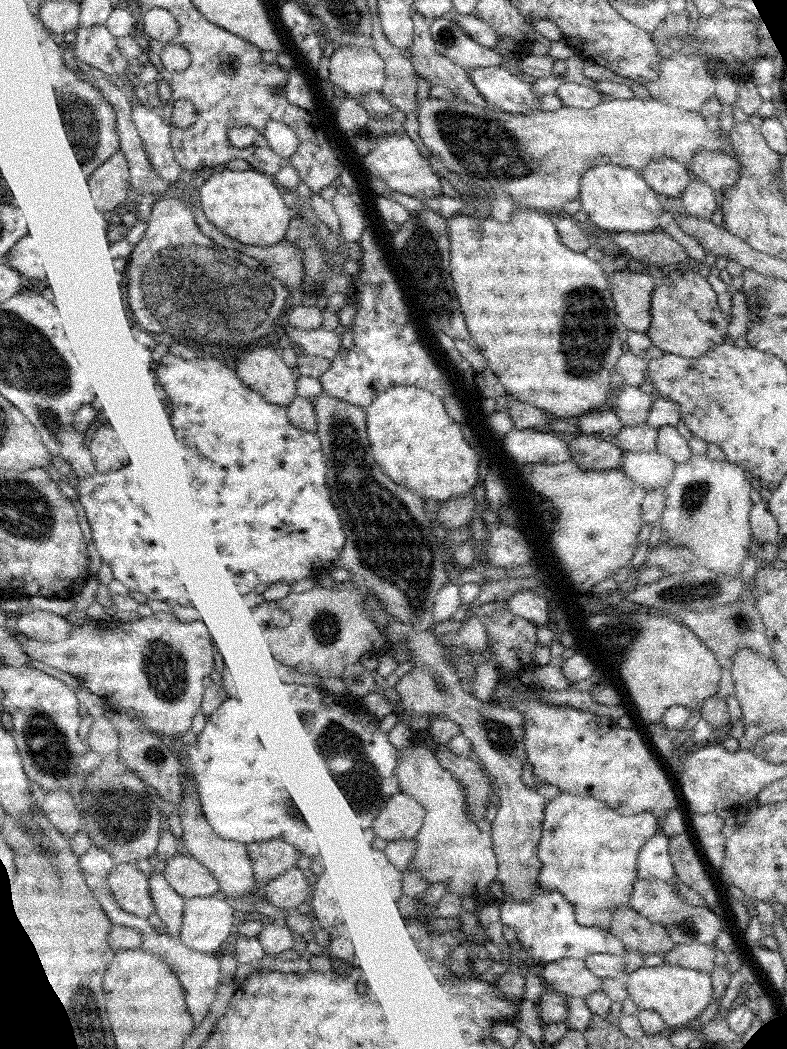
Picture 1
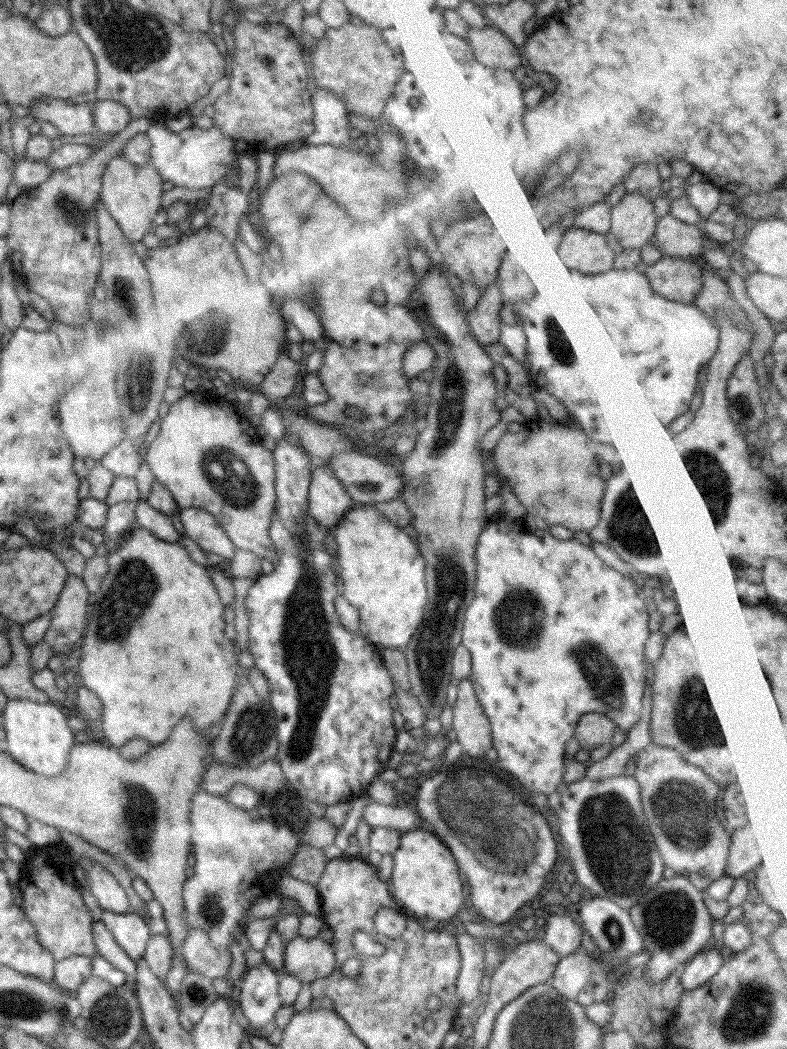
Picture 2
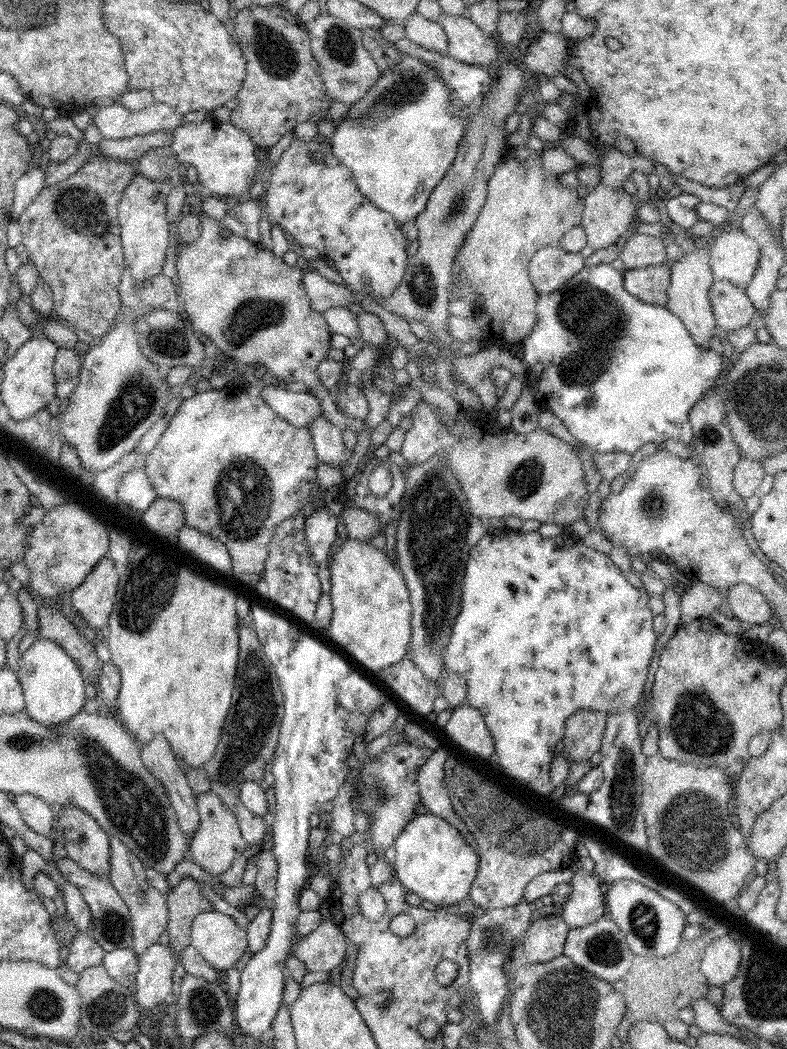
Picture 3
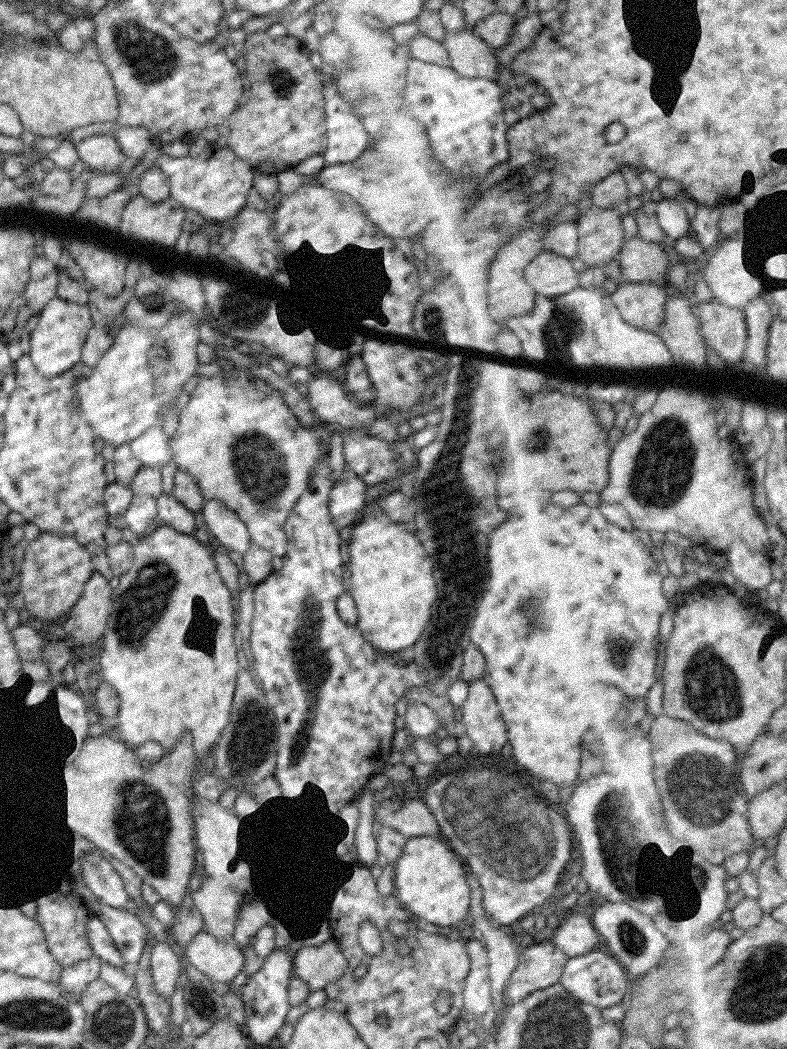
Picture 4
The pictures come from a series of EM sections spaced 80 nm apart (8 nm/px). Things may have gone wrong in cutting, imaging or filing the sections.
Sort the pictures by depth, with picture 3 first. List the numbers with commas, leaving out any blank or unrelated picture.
3, 1, 4, 2

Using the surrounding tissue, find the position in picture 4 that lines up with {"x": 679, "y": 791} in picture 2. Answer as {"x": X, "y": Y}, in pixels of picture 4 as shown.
{"x": 693, "y": 764}

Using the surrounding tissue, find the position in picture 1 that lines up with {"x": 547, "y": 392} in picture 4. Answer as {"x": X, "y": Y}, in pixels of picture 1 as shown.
{"x": 337, "y": 671}

